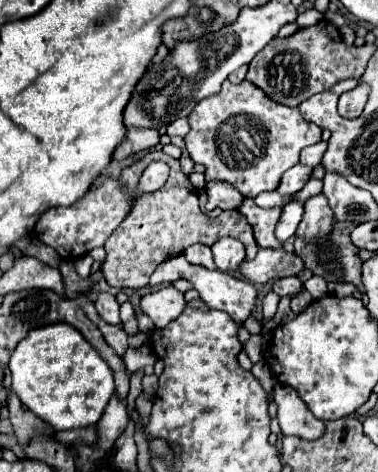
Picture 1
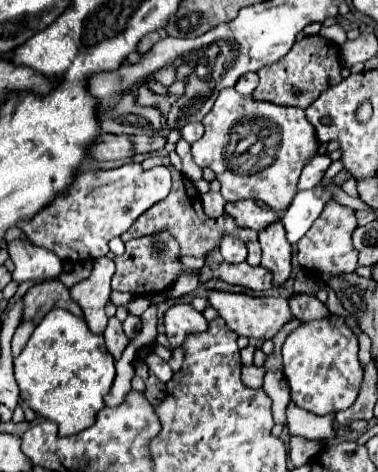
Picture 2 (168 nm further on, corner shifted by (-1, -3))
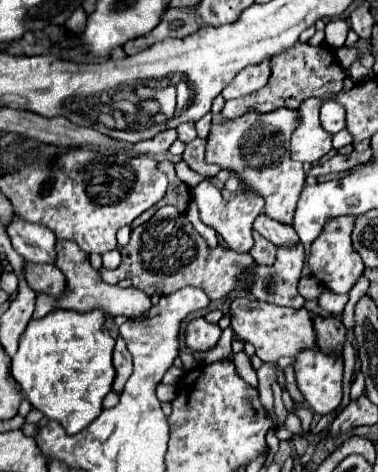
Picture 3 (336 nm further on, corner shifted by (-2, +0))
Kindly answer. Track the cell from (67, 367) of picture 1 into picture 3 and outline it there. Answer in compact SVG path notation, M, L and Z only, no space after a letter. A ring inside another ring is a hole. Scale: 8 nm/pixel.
M56 309L38 321L30 321L12 359L12 375L20 383L32 407L58 421L68 435L82 431L102 411L102 399L112 389L116 371L112 363L114 339L104 327L102 311L78 313Z

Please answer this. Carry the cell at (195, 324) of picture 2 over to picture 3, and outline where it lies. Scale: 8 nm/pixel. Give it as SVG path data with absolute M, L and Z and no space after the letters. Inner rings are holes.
M196 317L186 325L186 345L190 349L200 349L206 351L210 347L216 345L216 341L220 339L220 327L216 323L208 323L204 317Z

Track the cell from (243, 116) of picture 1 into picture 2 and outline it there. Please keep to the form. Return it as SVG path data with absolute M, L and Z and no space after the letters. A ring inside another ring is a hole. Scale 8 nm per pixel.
M235 88L221 90L213 110L203 118L205 134L191 146L193 160L201 168L211 168L221 182L221 194L227 202L239 200L263 200L269 208L285 212L297 194L297 182L301 170L309 158L319 150L319 142L313 136L313 126L307 122L303 110L285 110L285 106L273 106L269 102L257 102L251 96L237 94Z

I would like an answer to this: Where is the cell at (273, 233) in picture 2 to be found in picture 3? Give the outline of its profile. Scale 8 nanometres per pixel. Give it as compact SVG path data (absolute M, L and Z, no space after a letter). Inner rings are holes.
M302 243L278 247L274 265L254 269L250 293L258 301L300 309L304 305L304 297L298 293L298 279L302 267L304 267Z

